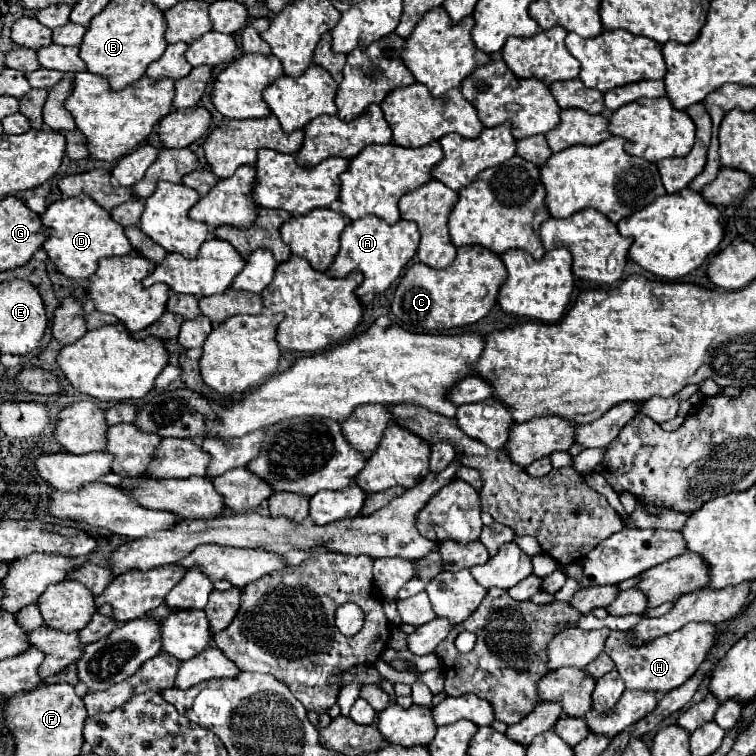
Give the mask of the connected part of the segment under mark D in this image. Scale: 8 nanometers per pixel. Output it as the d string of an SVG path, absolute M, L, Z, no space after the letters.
M89 195L67 197L51 203L41 215L43 225L49 229L49 237L43 243L49 259L57 269L71 279L89 279L99 265L99 259L113 255L129 255L133 247L123 233L123 227L113 221L111 213L101 209Z

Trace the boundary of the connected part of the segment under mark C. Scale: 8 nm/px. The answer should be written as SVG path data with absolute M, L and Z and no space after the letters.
M481 245L459 247L457 259L445 269L413 263L395 289L391 311L409 331L443 331L473 325L491 311L505 279L507 269L499 255Z

